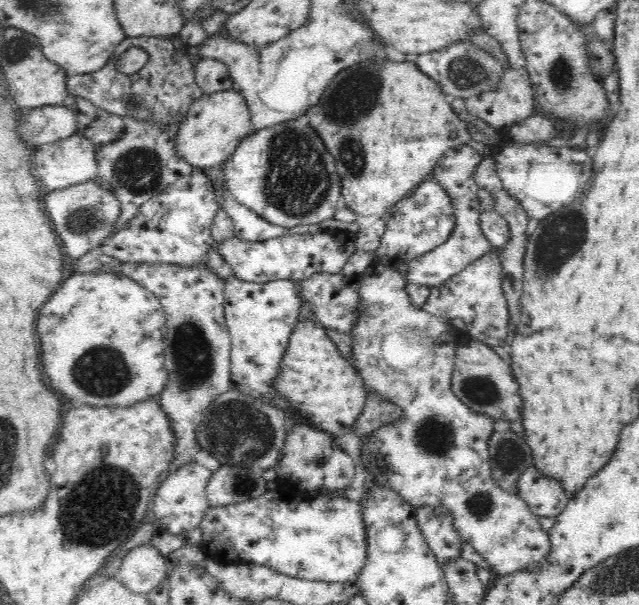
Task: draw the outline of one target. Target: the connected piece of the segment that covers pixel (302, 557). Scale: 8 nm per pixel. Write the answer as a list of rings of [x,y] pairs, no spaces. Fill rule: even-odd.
[[[268,489],[262,497],[244,503],[232,503],[224,507],[209,505],[206,515],[198,525],[203,531],[200,544],[204,552],[220,563],[248,562],[250,565],[268,566],[293,578],[328,583],[357,583],[360,571],[368,557],[362,504],[342,496],[330,497],[318,494],[308,499],[306,497],[298,499],[298,497],[300,496],[286,491],[276,493]]]

